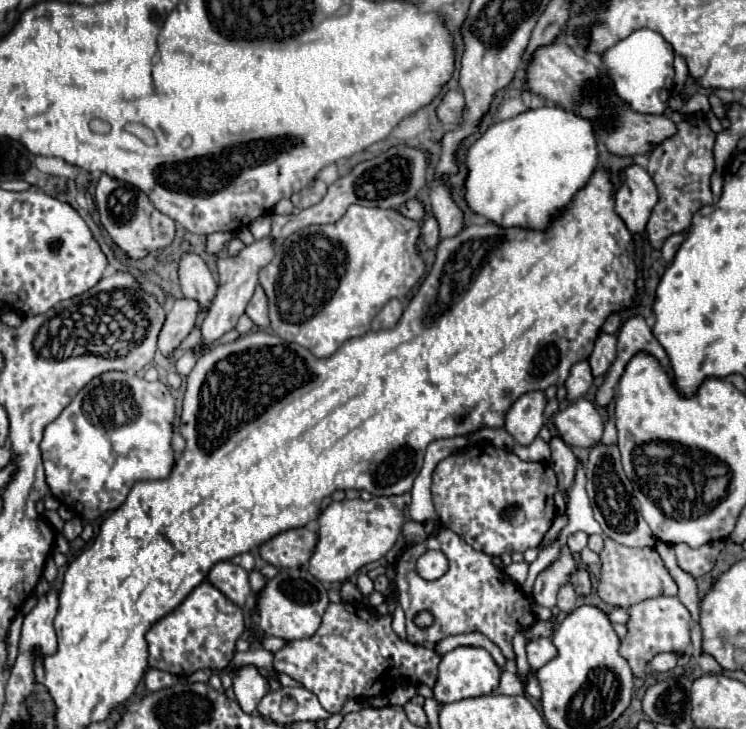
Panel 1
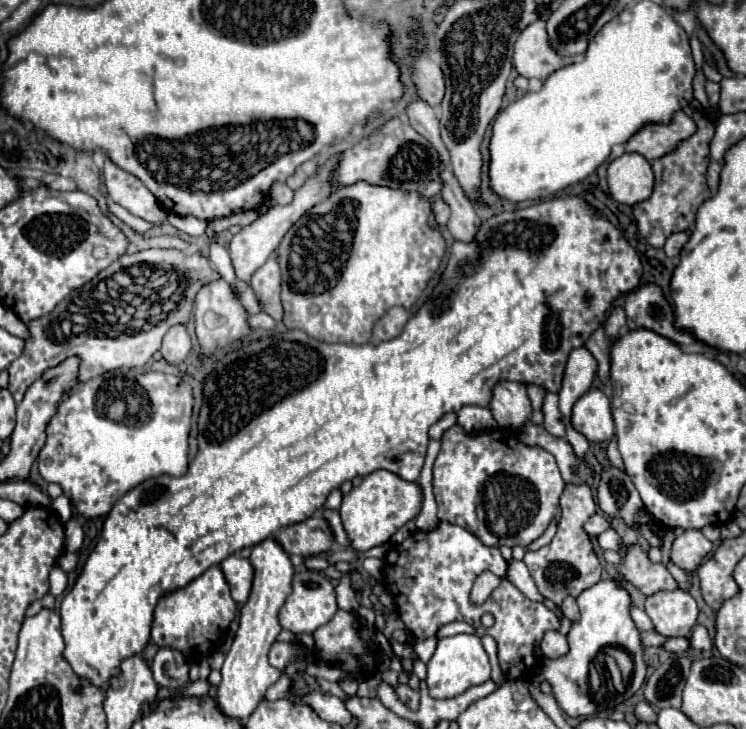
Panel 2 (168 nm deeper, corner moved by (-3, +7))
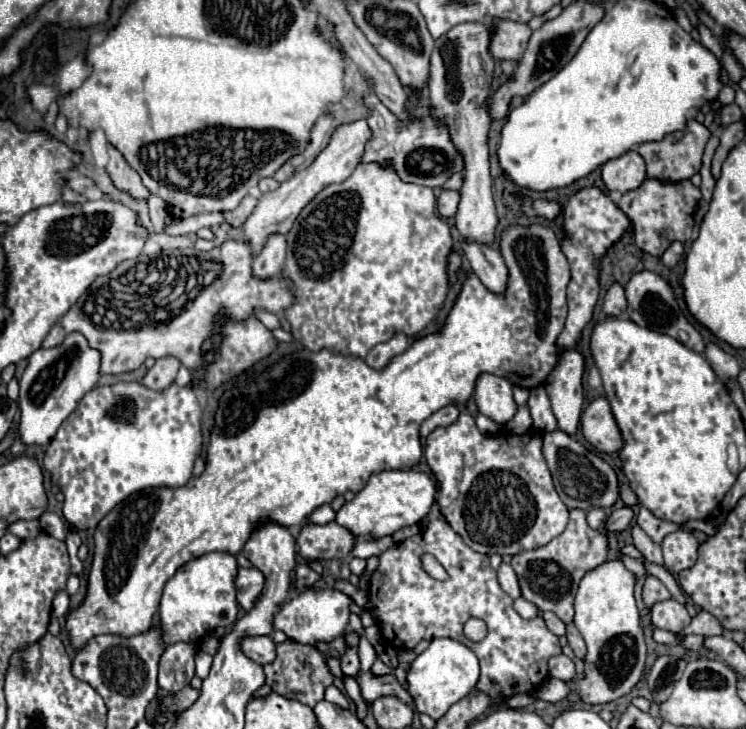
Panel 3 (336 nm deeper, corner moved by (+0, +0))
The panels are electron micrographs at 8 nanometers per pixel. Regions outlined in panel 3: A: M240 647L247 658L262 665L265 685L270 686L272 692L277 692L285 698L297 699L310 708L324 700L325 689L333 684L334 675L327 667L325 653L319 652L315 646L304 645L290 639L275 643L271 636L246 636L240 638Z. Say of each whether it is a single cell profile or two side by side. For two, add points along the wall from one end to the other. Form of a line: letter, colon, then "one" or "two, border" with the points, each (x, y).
A: two, border (275, 643), (273, 659), (262, 665)

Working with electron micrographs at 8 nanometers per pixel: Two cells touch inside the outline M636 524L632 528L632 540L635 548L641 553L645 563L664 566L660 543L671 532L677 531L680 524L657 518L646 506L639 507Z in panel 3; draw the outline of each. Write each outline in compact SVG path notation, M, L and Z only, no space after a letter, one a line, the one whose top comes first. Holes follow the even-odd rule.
M642 505L639 507L636 519L636 524L657 544L660 544L667 534L677 531L680 527L680 524L676 522L657 518L646 506Z
M635 525L632 529L633 545L639 550L645 563L664 566L663 553L660 544L653 542L653 540L643 532L639 525Z

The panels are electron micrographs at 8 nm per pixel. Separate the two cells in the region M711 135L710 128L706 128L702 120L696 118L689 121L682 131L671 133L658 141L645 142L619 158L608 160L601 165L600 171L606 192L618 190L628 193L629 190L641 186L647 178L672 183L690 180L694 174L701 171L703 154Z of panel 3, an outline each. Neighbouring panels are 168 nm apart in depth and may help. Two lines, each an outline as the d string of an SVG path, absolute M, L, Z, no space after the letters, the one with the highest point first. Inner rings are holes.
M696 118L689 121L682 131L671 133L658 141L641 144L636 147L636 152L639 152L646 162L648 178L677 183L690 180L694 174L701 171L703 154L711 135L710 128L706 128L702 120Z
M636 149L605 162L600 175L606 192L618 190L621 193L637 189L648 178L646 162Z

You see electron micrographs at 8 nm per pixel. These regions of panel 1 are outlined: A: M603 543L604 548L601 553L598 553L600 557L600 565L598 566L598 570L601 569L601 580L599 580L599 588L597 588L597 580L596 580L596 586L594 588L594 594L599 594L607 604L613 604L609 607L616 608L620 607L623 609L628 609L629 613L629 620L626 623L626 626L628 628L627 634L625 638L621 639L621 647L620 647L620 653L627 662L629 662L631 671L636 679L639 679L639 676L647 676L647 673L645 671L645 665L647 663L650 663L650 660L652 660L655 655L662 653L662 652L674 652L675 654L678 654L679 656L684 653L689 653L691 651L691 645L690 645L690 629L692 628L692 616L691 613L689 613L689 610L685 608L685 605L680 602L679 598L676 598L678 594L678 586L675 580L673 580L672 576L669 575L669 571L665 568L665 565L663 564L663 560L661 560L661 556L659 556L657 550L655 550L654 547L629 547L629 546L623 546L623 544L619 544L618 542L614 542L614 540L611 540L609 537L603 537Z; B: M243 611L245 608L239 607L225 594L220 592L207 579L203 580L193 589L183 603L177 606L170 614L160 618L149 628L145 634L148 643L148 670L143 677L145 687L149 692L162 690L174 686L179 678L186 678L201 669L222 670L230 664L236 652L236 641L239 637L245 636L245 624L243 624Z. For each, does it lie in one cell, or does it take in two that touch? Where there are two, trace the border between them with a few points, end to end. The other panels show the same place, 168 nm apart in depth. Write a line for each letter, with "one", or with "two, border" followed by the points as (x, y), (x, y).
A: two, border (675, 597), (673, 595), (657, 595), (642, 599), (627, 608)
B: two, border (148, 667), (170, 671), (178, 678)

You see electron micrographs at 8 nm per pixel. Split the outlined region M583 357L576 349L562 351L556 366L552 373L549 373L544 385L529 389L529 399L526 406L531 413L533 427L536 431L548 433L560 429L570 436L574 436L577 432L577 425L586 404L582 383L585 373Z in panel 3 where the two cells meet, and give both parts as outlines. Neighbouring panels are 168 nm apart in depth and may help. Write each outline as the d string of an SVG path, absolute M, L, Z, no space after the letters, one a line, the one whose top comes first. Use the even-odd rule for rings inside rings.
M576 349L564 350L544 382L558 429L574 436L585 407L582 378L584 356Z
M544 385L529 389L526 406L531 413L533 427L536 431L548 433L558 429L558 423Z

